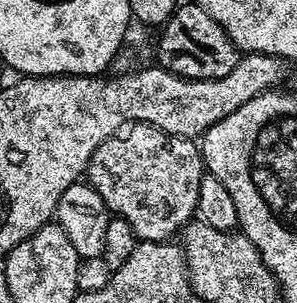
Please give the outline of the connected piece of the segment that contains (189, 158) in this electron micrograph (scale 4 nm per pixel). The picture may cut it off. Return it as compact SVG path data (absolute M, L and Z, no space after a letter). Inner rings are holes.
M131 122L121 126L89 161L87 182L102 197L110 215L127 220L138 240L164 242L194 221L199 204L199 180L207 173L198 143L152 126Z

